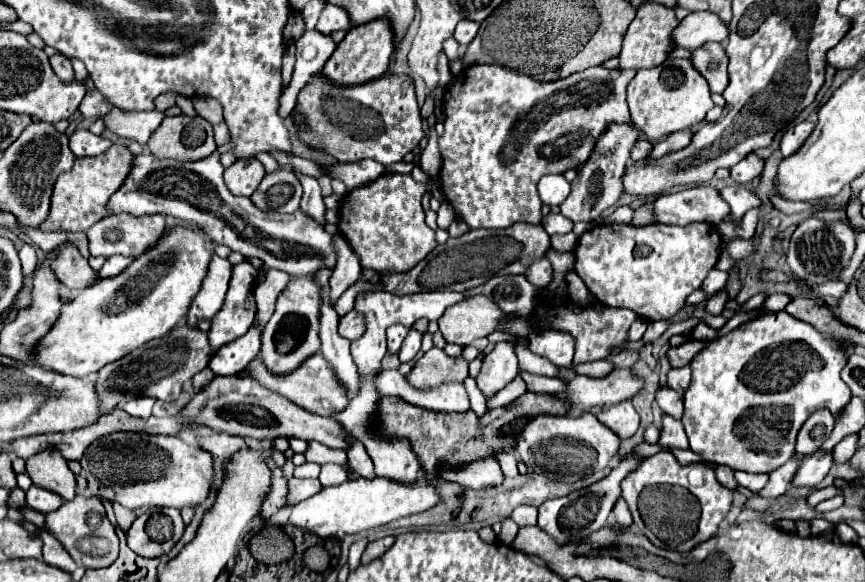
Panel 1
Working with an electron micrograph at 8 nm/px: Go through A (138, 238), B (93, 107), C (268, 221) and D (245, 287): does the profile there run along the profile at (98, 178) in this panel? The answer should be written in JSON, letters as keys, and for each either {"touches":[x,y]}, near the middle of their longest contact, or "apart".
{"A":{"touches":[97,222]},"B":"apart","C":{"touches":[120,187]},"D":"apart"}

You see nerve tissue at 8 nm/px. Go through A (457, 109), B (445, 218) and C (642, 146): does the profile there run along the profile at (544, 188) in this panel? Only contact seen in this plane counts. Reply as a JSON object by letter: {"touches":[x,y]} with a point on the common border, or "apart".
{"A":{"touches":[538,181]},"B":"apart","C":"apart"}

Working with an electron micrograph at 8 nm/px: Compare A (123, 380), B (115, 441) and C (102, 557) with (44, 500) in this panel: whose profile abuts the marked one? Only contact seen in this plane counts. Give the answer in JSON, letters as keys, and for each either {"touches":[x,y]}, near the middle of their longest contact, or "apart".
{"A":"apart","B":"apart","C":{"touches":[54,510]}}

